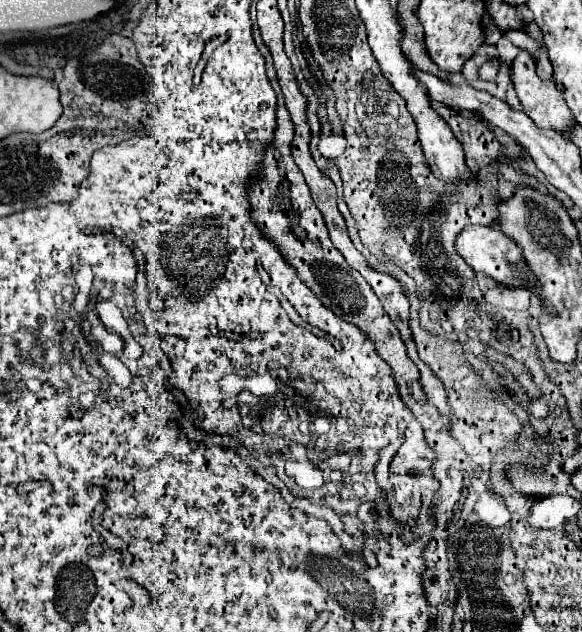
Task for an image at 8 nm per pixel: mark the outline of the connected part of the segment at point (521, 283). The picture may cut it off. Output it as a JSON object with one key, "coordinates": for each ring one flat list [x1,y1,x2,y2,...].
{"coordinates":[[468,226,464,228,456,238,456,252,462,256,462,260,472,266,476,272,484,272,486,276,494,278,496,282,504,286,516,286,516,288,528,288,528,280,532,280,528,266,524,264,520,256,520,248,508,240,502,232,496,232,492,226]]}

